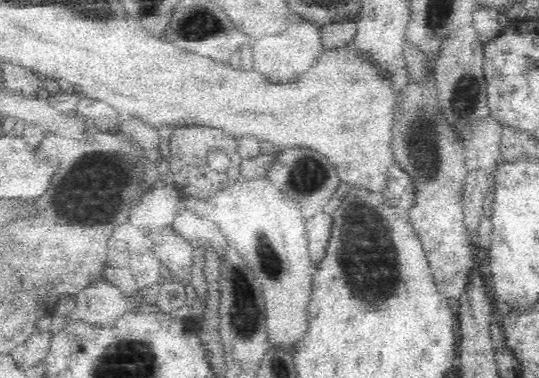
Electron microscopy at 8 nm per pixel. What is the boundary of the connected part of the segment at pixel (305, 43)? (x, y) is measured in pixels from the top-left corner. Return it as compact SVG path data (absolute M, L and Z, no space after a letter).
M298 19L298 21L290 23L290 27L286 31L278 33L278 35L268 35L268 37L262 37L262 39L254 41L252 43L252 53L254 53L254 67L260 73L272 77L272 81L288 83L296 75L306 73L308 69L312 69L316 65L316 61L320 59L320 55L324 53L322 31L320 31L320 27L316 27L310 21Z

